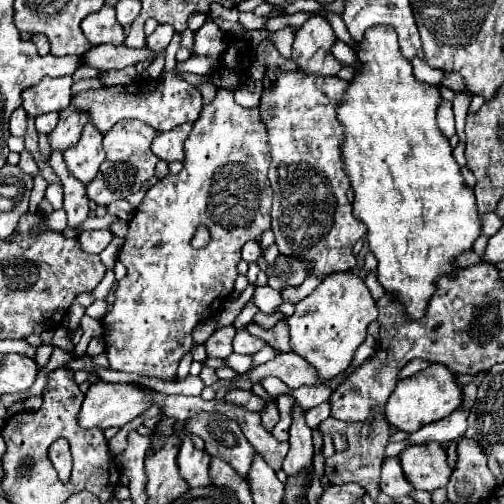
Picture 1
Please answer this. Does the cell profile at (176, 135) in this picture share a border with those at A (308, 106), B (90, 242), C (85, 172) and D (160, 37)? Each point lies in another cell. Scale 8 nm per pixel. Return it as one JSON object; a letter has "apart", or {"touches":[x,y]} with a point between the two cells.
{"A":"apart","B":"apart","C":"apart","D":"apart"}

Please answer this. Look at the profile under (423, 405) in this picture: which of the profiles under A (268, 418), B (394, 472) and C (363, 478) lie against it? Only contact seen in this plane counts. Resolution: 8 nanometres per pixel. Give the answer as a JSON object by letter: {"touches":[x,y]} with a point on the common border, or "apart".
{"A":"apart","B":"apart","C":{"touches":[387,421]}}

